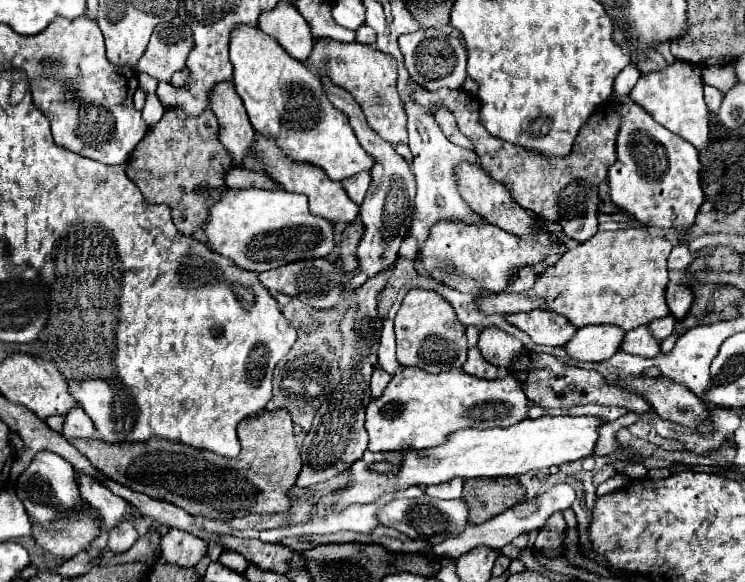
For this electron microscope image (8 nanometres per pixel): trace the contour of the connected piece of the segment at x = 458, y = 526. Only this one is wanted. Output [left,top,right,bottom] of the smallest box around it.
[378,494,468,544]

